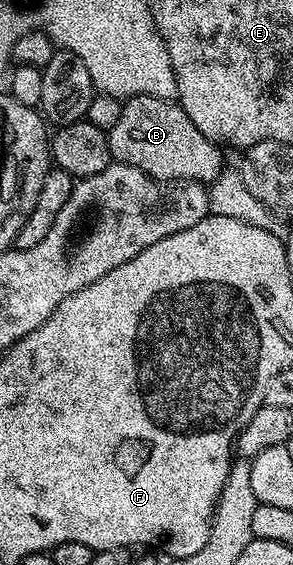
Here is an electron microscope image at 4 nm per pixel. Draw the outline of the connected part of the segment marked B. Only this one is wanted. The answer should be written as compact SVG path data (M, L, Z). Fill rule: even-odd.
M138 94L125 99L120 120L108 131L110 156L132 168L140 168L158 182L200 182L209 184L224 169L219 143L214 142L182 111L177 101Z

